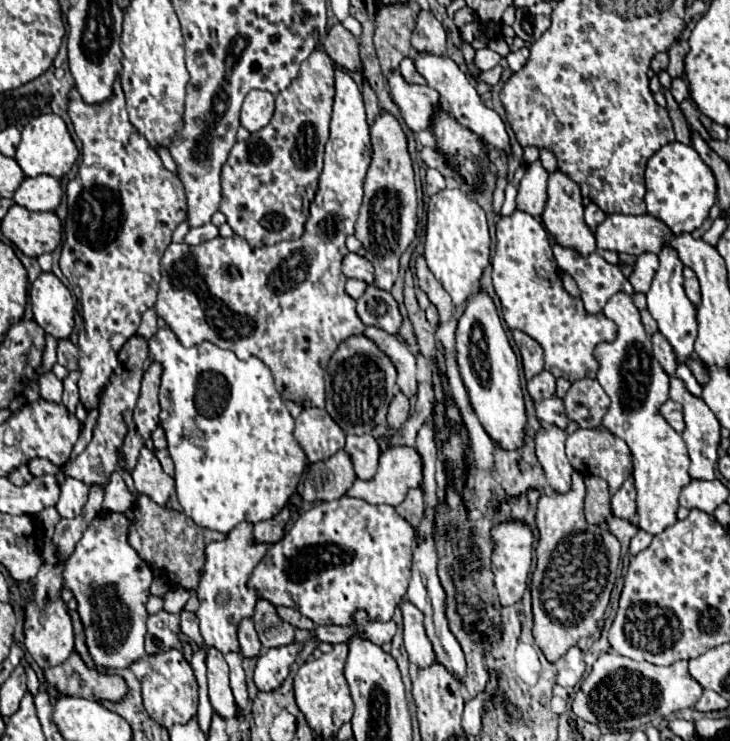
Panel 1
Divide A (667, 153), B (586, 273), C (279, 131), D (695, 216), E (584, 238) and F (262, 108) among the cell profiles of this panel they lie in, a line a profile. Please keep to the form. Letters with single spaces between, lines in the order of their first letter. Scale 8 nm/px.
A D
B
C
E
F

